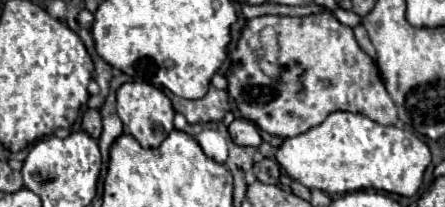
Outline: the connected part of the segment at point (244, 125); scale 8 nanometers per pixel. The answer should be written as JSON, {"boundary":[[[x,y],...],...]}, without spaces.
{"boundary":[[[236,118],[228,126],[228,134],[240,146],[260,146],[262,144],[258,128],[250,120],[244,120],[244,118]]]}

